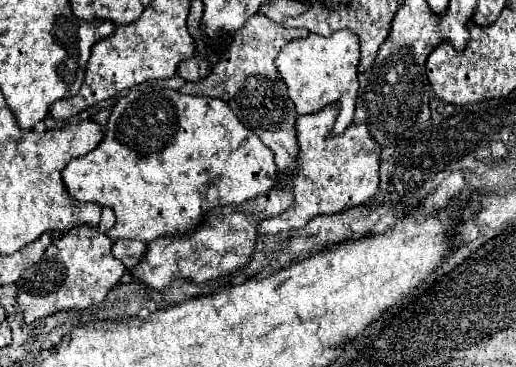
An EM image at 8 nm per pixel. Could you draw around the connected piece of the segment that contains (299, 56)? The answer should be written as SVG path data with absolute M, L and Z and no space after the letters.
M338 30L330 38L310 34L304 40L288 42L280 50L276 58L276 70L288 86L288 96L294 102L298 114L314 114L328 104L340 104L338 118L330 130L330 136L338 136L352 124L354 118L354 104L358 94L358 58L360 44L356 34L350 30Z

